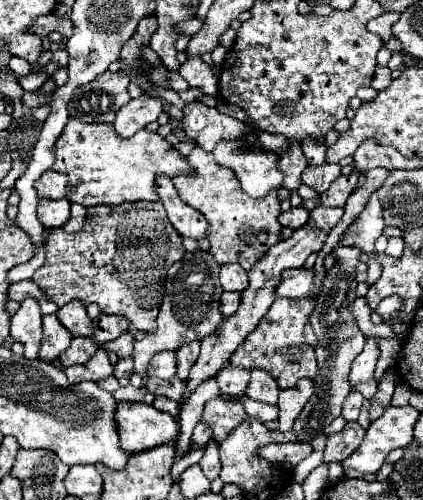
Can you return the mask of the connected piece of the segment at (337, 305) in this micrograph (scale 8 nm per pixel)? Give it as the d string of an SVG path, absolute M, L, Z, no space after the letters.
M347 231L339 237L339 241L335 243L331 255L337 259L335 267L327 269L325 275L325 283L323 289L319 293L319 297L315 299L315 311L311 313L309 321L313 325L313 331L317 335L317 345L315 345L315 355L317 355L317 375L313 377L313 387L315 393L313 397L307 401L307 405L303 407L303 411L299 413L299 417L295 419L293 431L297 431L297 441L311 441L313 437L323 433L323 427L329 425L333 419L337 419L341 415L341 405L345 401L345 397L349 395L351 387L349 387L349 367L351 361L361 353L363 345L365 345L365 335L361 333L353 313L351 313L351 305L357 299L355 295L355 287L357 287L357 279L355 279L355 269L361 263L361 255L363 251L359 247L347 247L343 243Z

